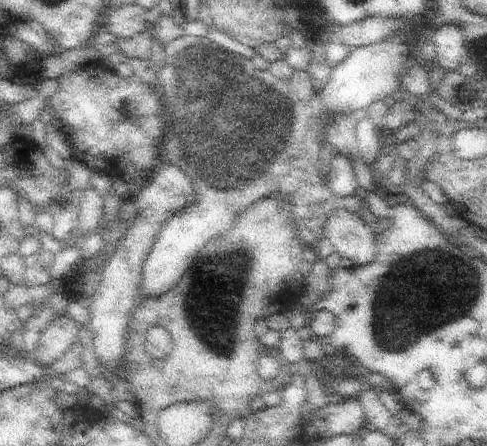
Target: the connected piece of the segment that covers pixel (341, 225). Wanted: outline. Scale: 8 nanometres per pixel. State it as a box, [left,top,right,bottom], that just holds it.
[323,209,378,266]

